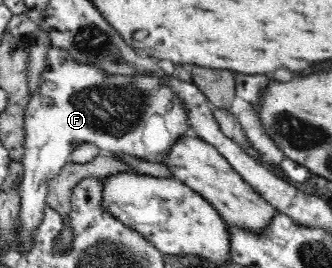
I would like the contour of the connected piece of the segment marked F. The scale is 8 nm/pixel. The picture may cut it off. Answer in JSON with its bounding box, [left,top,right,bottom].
[18,46,199,243]

